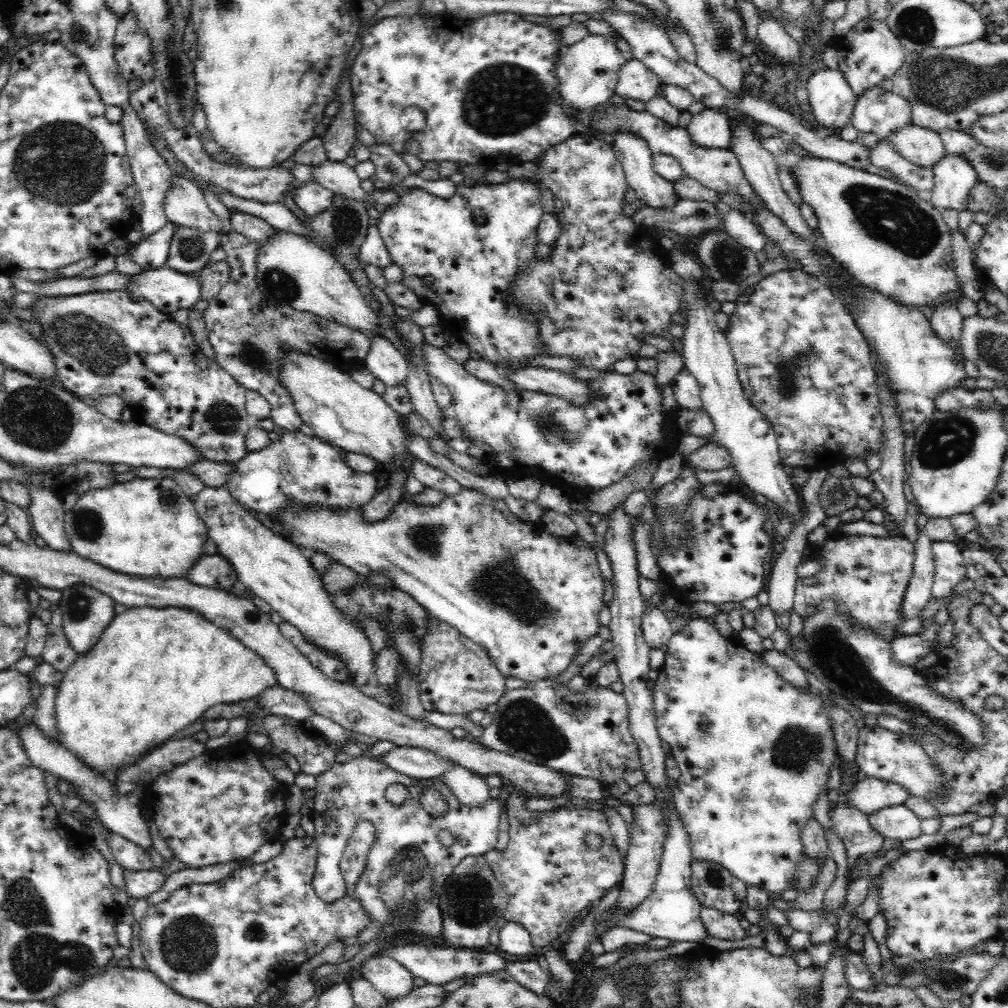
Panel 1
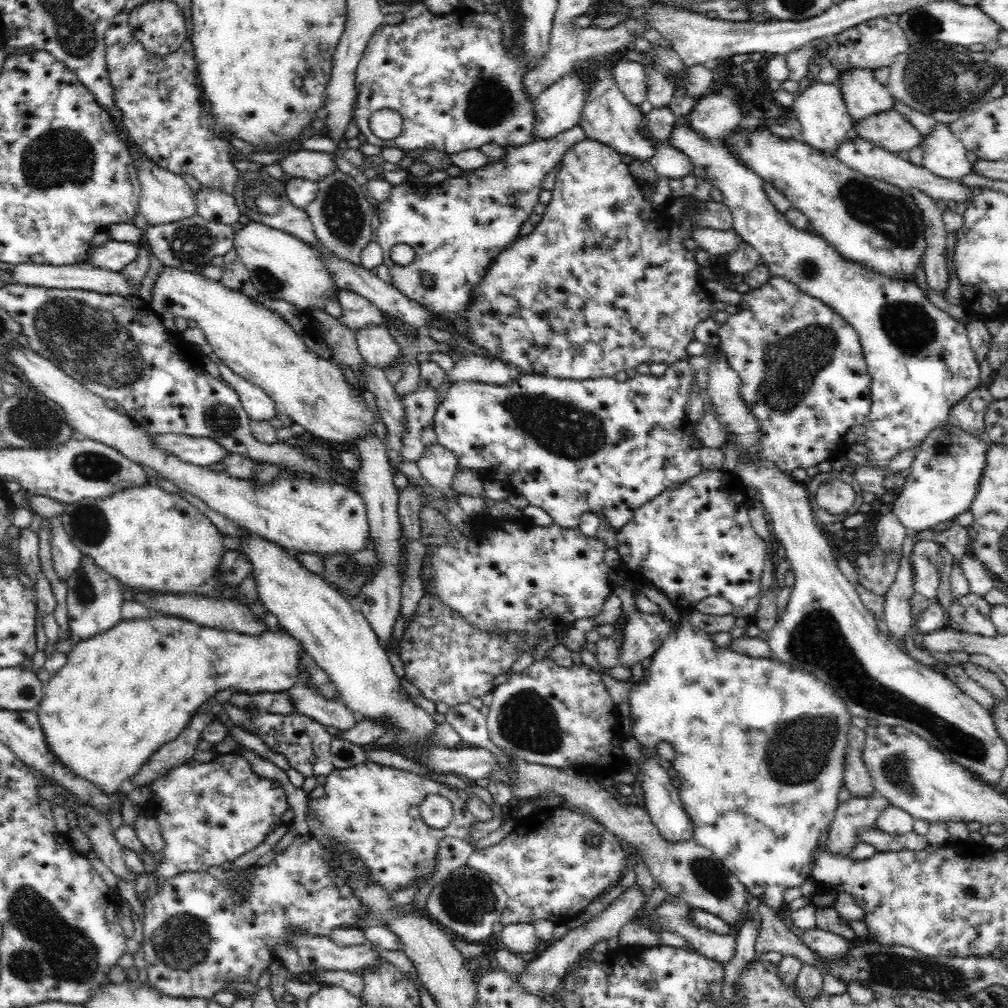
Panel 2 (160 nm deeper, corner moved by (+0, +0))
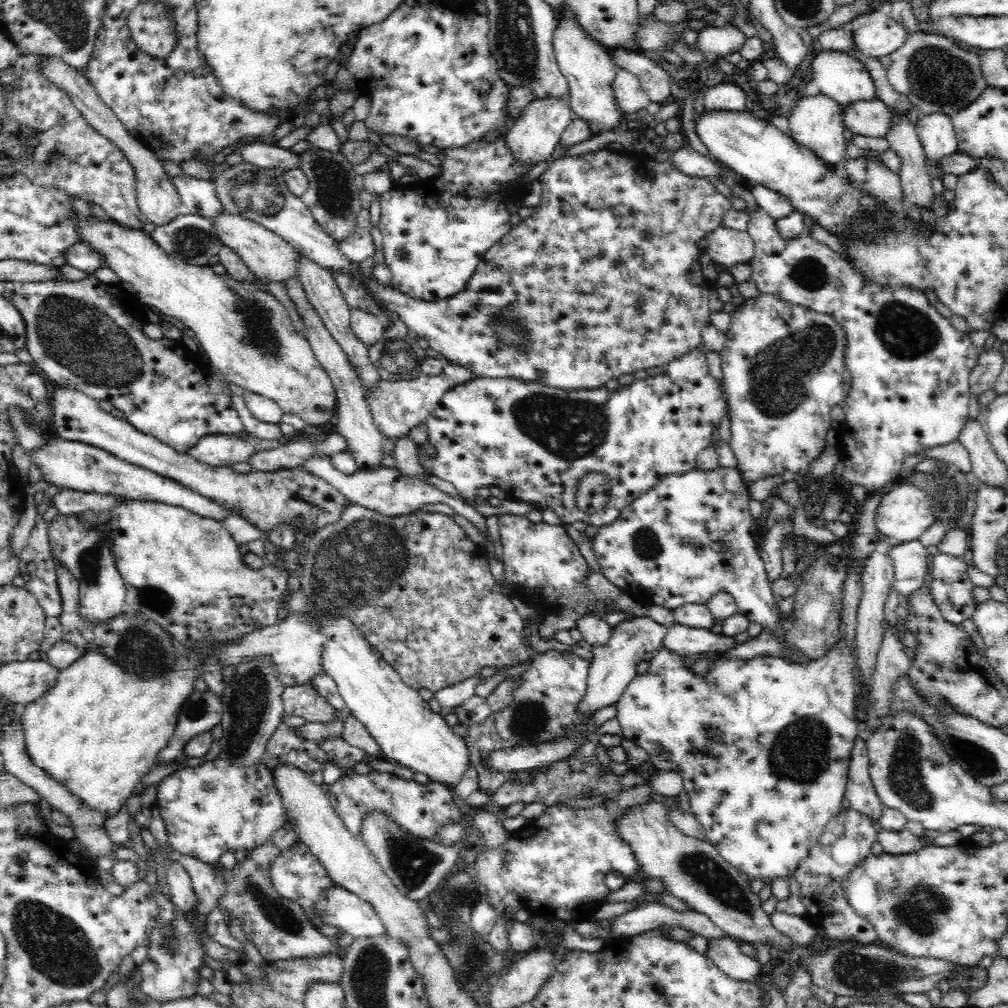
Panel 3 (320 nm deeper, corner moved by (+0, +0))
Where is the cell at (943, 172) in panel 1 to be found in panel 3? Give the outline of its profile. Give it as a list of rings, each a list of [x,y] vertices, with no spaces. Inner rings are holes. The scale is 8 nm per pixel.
[[[943,112],[922,113],[915,124],[922,147],[929,160],[958,152],[958,142],[951,116]]]

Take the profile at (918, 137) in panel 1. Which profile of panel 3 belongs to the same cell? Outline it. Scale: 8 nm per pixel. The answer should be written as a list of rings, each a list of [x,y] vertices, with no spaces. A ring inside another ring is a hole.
[[[878,98],[840,105],[842,124],[852,135],[885,138],[890,129],[890,109]]]

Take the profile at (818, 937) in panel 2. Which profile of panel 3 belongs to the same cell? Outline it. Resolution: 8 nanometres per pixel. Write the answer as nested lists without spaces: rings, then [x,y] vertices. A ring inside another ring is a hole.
[[[774,911],[768,916],[770,917],[770,924],[776,930],[789,936],[801,946],[810,944],[816,938],[816,932],[819,931],[809,920],[796,915]]]

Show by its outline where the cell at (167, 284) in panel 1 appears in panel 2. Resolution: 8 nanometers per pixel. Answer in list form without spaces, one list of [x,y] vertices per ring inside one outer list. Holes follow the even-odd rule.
[[[86,261],[66,266],[20,262],[20,264],[14,264],[14,266],[2,266],[2,269],[11,276],[12,282],[26,286],[58,290],[90,290],[100,294],[119,294],[120,296],[137,296],[136,294],[138,294],[138,287],[132,287],[132,285],[128,284],[121,272],[110,272],[94,268],[92,265],[86,263]]]

